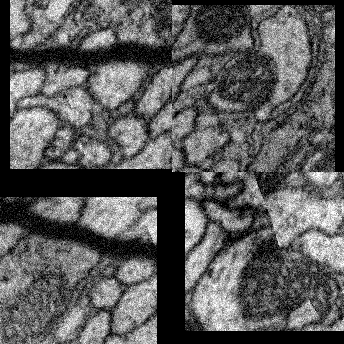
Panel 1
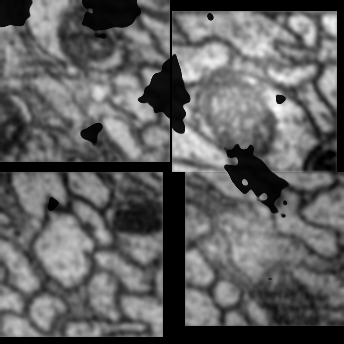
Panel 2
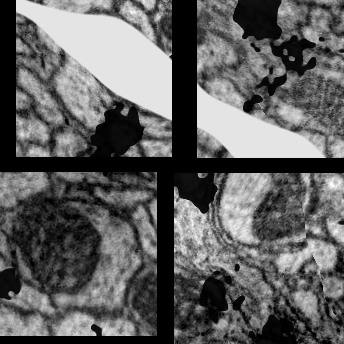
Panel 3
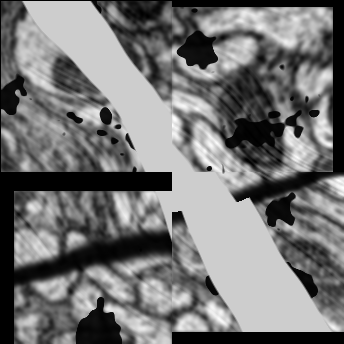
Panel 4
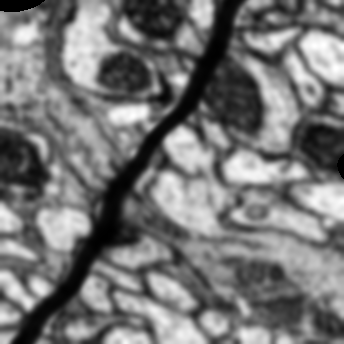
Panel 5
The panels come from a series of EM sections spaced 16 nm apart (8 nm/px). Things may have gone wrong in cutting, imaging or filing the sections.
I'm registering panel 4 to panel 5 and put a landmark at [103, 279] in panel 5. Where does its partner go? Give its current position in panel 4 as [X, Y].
[97, 288]

